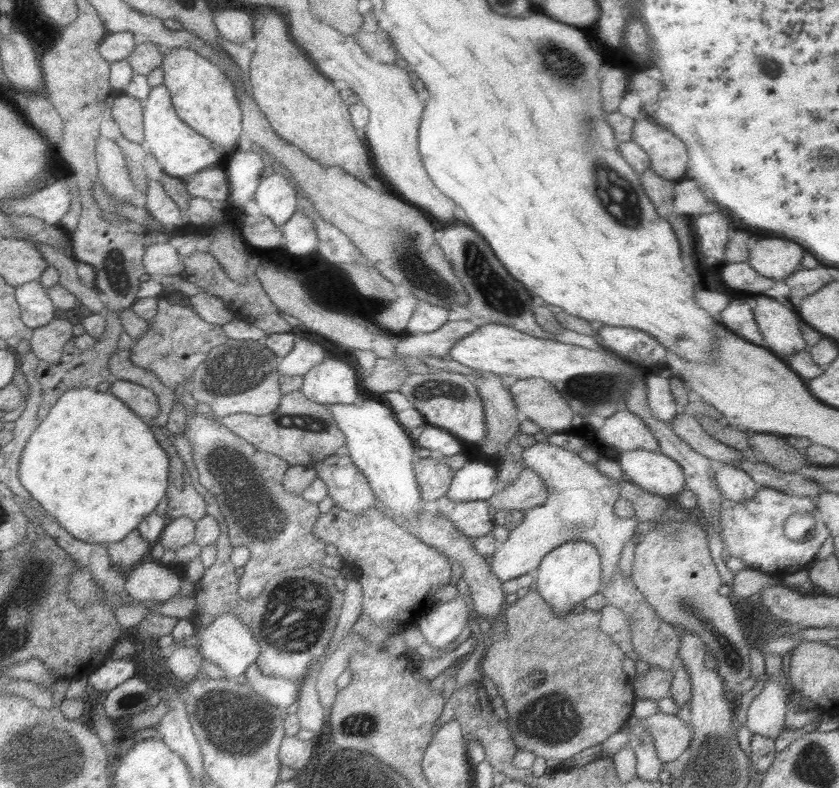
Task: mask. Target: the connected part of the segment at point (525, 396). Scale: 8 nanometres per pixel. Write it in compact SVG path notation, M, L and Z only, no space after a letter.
M517 380L511 386L511 396L525 418L535 422L539 428L559 434L571 432L571 418L575 412L559 390L555 390L555 386L547 380Z

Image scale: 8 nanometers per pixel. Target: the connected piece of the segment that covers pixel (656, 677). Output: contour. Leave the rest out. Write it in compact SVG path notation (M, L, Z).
M649 668L645 676L635 676L631 678L633 684L633 694L637 700L661 700L667 698L671 692L675 672L671 670L661 670L661 668Z

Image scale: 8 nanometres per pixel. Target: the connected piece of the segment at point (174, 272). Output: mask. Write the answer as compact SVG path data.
M165 242L165 244L151 244L145 250L143 256L143 266L145 274L151 278L171 278L171 276L181 276L185 266L183 266L183 256L177 254L177 242Z

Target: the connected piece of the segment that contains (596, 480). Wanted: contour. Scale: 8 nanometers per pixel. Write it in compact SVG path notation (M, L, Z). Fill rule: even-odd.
M537 442L523 450L523 466L535 470L547 486L547 500L533 510L527 510L523 522L513 528L507 536L507 542L499 544L493 560L489 562L489 574L499 580L499 584L515 580L523 574L531 574L539 568L545 554L557 546L573 540L583 540L595 546L601 558L601 584L609 584L617 572L621 548L631 540L633 528L639 524L637 518L619 518L613 512L615 502L619 500L619 486L615 480L609 480L595 470L593 464L583 462L575 452Z

